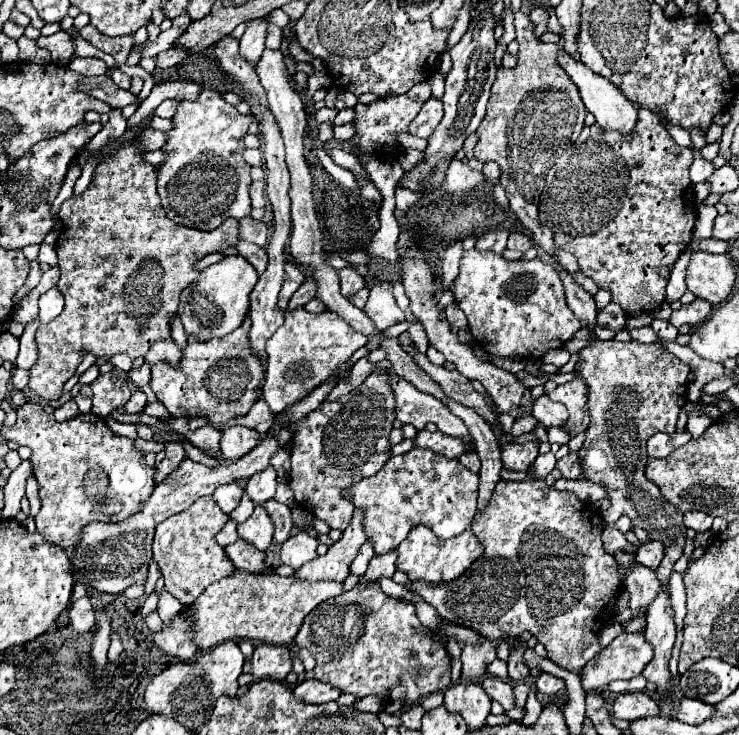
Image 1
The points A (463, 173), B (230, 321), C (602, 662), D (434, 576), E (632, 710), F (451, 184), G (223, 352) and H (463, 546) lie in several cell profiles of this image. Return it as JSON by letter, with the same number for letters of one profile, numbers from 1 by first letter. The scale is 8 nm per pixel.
{"A":1,"B":2,"C":3,"D":4,"E":5,"F":1,"G":6,"H":4}

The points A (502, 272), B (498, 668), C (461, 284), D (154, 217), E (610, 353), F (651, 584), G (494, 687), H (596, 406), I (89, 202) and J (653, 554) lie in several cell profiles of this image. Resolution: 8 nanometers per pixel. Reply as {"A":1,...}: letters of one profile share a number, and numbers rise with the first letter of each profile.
{"A":1,"B":2,"C":1,"D":3,"E":4,"F":5,"G":6,"H":4,"I":3,"J":7}

